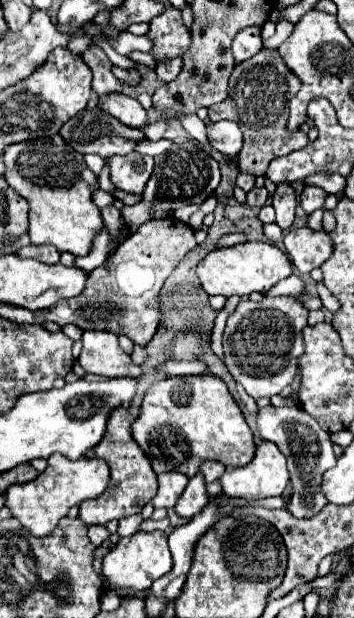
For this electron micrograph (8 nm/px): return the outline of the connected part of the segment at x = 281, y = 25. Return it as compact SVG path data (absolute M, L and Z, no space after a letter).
M286 18L278 20L276 22L276 34L272 38L264 40L264 48L278 48L292 32L294 32L294 24L292 22L288 22Z

